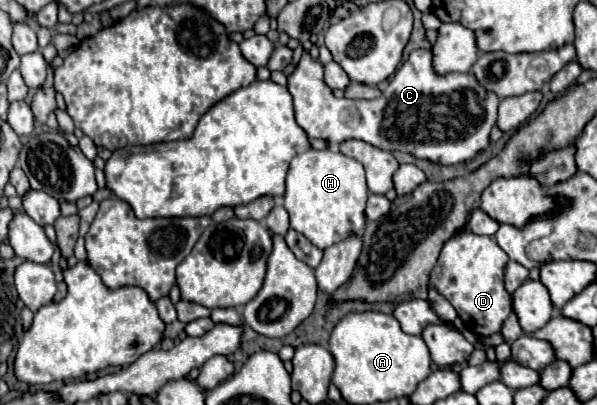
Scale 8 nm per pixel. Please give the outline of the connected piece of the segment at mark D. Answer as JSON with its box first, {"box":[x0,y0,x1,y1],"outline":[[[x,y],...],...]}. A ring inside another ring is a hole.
{"box":[428,230,512,336],"outline":[[[460,230],[442,248],[428,286],[442,294],[458,312],[470,332],[478,336],[498,334],[504,320],[512,312],[512,296],[504,288],[504,266],[508,256],[490,236],[476,236],[470,230]]]}

